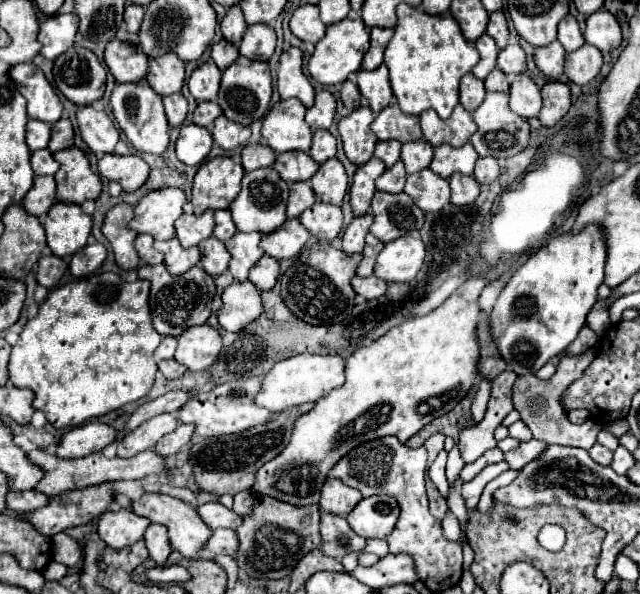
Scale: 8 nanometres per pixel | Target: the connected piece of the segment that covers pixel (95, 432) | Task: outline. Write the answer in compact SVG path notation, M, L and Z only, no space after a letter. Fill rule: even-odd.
M88 422L68 430L60 442L56 456L60 458L82 458L92 452L104 450L108 444L114 442L116 430L102 424L102 422Z

